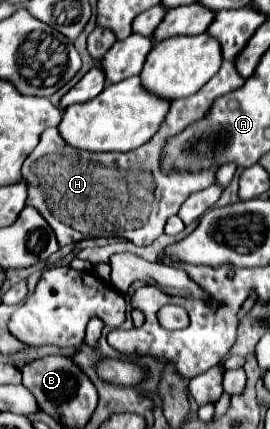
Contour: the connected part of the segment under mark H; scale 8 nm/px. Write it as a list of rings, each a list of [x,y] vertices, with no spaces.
[[[223,60],[221,72],[197,92],[197,96],[187,96],[185,100],[173,100],[171,110],[165,116],[165,124],[155,132],[155,136],[131,152],[107,152],[107,154],[89,154],[77,150],[63,142],[57,128],[47,128],[41,134],[39,144],[27,156],[21,174],[27,182],[27,204],[37,208],[41,216],[53,228],[59,246],[67,246],[79,242],[83,238],[99,238],[99,236],[121,236],[137,246],[151,244],[159,234],[163,234],[163,226],[169,216],[177,214],[183,200],[197,190],[203,190],[213,184],[215,170],[205,170],[197,174],[181,172],[181,174],[161,174],[159,170],[159,154],[165,140],[207,114],[209,104],[239,86],[243,86],[243,78],[237,74],[233,62]]]

